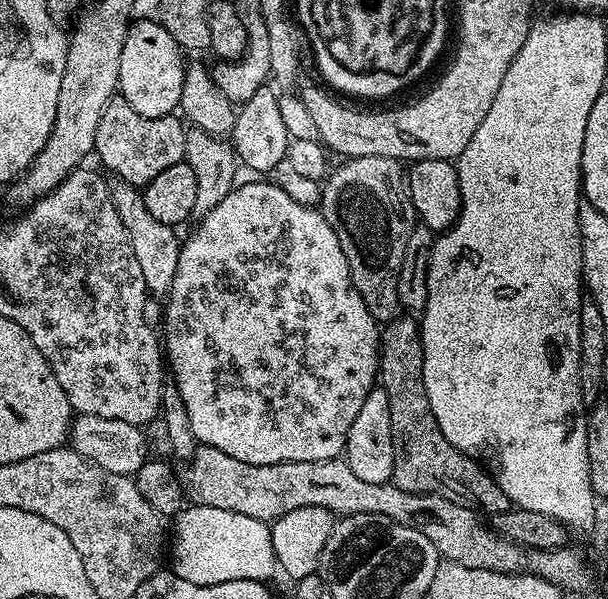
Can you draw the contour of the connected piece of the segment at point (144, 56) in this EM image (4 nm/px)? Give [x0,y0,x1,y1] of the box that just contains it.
[118,18,185,117]

